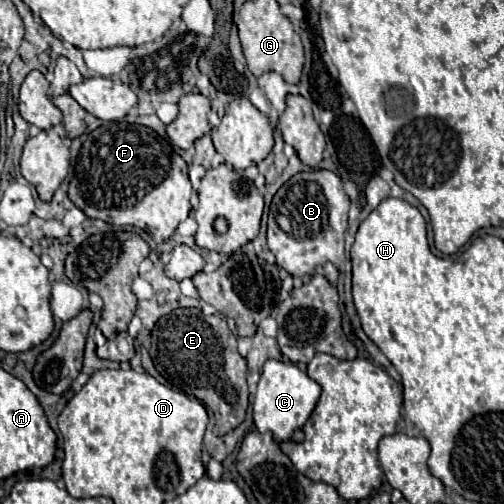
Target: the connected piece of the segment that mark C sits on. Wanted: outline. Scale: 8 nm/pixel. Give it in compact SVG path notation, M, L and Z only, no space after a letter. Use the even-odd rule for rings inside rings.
M266 360L258 390L254 396L254 424L258 432L270 430L274 434L274 440L290 440L296 430L304 426L304 422L310 418L316 402L320 396L320 386L306 376L304 370L300 370L296 364L280 362L280 360Z

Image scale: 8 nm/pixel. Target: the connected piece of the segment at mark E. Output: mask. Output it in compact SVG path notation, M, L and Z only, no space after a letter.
M178 308L170 314L162 316L154 330L152 330L152 344L150 344L150 356L156 366L156 370L168 378L172 384L180 384L178 390L182 390L188 396L196 396L200 402L204 402L216 418L216 434L224 436L228 430L242 424L248 408L248 386L246 386L246 360L236 350L236 336L228 330L226 320L220 316L204 316L198 308Z

